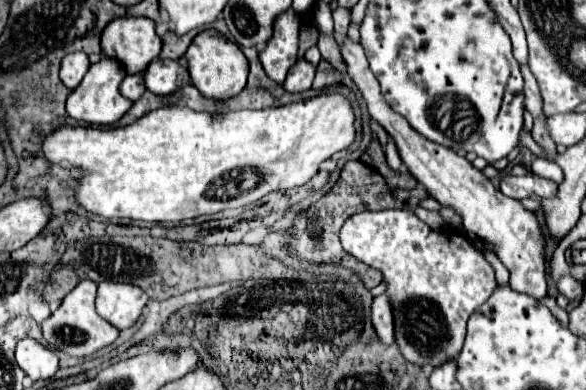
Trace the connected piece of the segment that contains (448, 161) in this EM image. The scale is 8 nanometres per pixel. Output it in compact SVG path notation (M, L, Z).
M345 40L341 54L343 54L343 60L347 62L347 72L349 72L351 80L355 82L355 86L359 88L361 96L367 102L371 118L377 120L389 132L389 136L395 140L399 156L401 156L403 164L407 166L407 170L413 174L413 178L437 202L441 202L443 206L451 206L455 212L459 212L463 218L463 228L467 232L473 232L481 240L493 244L495 254L511 272L509 286L515 292L523 292L537 300L543 298L547 294L545 254L543 254L545 242L543 242L543 234L541 234L535 214L525 210L519 204L519 200L511 200L511 198L503 196L489 178L485 178L479 170L475 170L471 166L471 162L461 158L455 150L435 144L435 142L423 138L419 132L411 130L409 122L401 114L393 112L391 106L385 102L385 98L379 90L379 82L373 76L373 72L369 70L369 62L363 54L361 44Z

